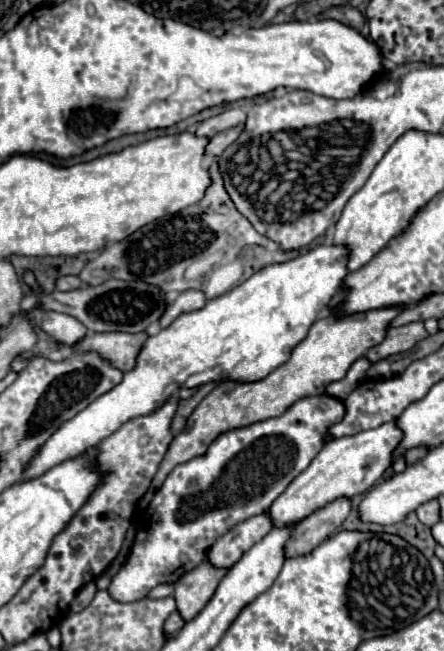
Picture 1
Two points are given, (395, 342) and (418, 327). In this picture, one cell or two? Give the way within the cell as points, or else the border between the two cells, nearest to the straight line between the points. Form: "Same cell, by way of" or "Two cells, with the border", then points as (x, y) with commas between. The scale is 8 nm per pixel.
Same cell, by way of (407, 337)

